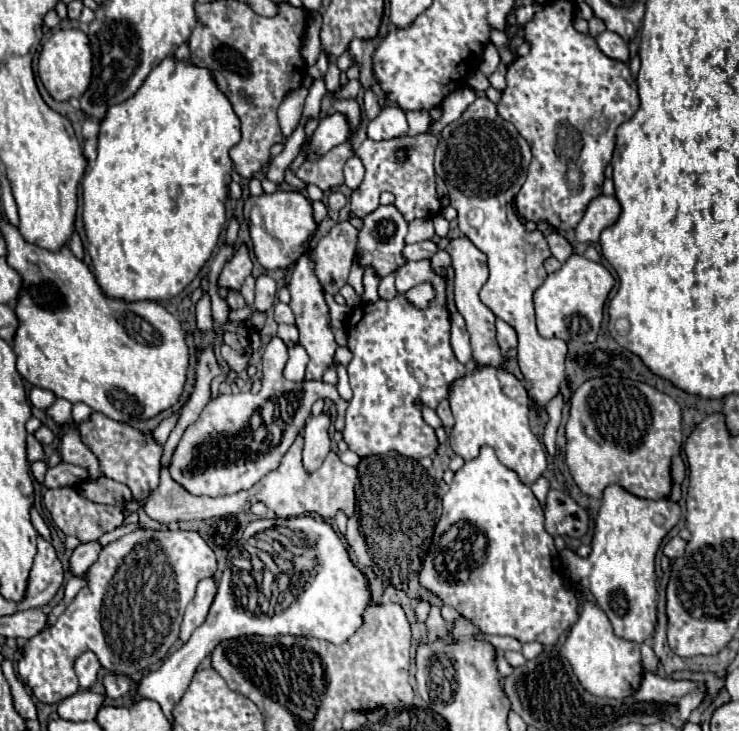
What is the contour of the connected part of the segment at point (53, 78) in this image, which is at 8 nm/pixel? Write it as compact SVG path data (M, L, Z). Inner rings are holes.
M69 28L69 30L57 30L41 48L39 62L37 62L37 72L39 78L45 86L45 90L51 94L53 100L65 102L69 98L79 98L89 82L91 82L91 48L89 48L89 38L79 30L79 28Z

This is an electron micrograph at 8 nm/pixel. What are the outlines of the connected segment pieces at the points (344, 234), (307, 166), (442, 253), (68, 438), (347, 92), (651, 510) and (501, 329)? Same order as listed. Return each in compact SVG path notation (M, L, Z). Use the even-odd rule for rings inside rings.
M339 222L331 228L327 236L323 236L315 246L315 262L317 262L317 278L321 286L329 294L337 294L347 282L349 268L357 250L357 234L359 230L349 222Z
M345 142L317 162L303 162L303 166L297 170L297 176L307 184L317 184L325 192L343 184L343 166L349 156L353 156L351 142Z
M439 250L435 255L431 257L431 266L437 274L445 274L447 267L451 266L451 257L445 250Z
M67 424L63 426L63 440L61 440L61 456L63 462L73 462L73 464L81 464L89 470L91 478L101 476L99 474L99 464L97 458L93 456L93 452L81 442L79 438L79 430L75 428L75 424Z
M359 79L350 80L344 87L339 89L334 94L334 98L336 99L356 99L360 89L361 89L361 83L359 82Z
M609 484L603 492L601 506L597 510L595 522L593 522L593 540L591 540L591 554L586 558L579 558L578 554L567 547L560 553L560 560L564 574L581 588L587 588L593 592L599 608L607 614L609 622L615 628L615 634L633 640L633 642L645 642L655 628L657 622L657 576L655 576L655 554L661 546L661 540L667 536L667 532L679 522L681 508L677 502L671 502L667 498L663 500L645 500L639 498L619 484ZM655 516L663 516L663 522L657 524Z
M497 320L497 342L499 342L499 348L503 352L507 352L509 348L517 348L517 334L515 334L515 330L503 320Z

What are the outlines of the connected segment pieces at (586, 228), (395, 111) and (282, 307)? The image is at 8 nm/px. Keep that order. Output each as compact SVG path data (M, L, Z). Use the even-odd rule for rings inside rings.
M599 194L593 198L583 214L583 220L575 228L575 236L579 242L597 242L603 228L617 222L621 214L621 204L615 196Z
M387 106L367 126L367 137L371 140L389 140L407 134L407 118L399 106Z
M277 302L274 306L274 320L278 324L293 324L293 322L295 322L295 314L293 314L291 306L283 302Z

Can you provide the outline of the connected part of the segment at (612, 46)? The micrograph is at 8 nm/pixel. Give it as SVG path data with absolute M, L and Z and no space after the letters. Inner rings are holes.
M609 30L601 32L599 38L597 38L597 46L599 46L599 50L601 50L605 56L609 56L609 58L613 58L613 60L619 60L619 62L629 62L627 44L625 44L625 40L623 40L621 36L617 36L615 32L609 32Z

